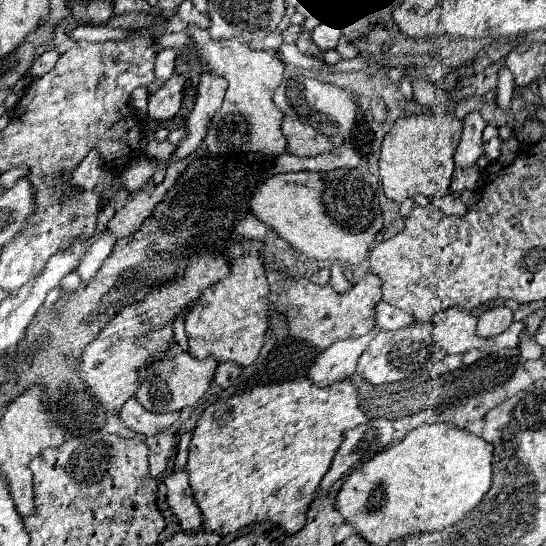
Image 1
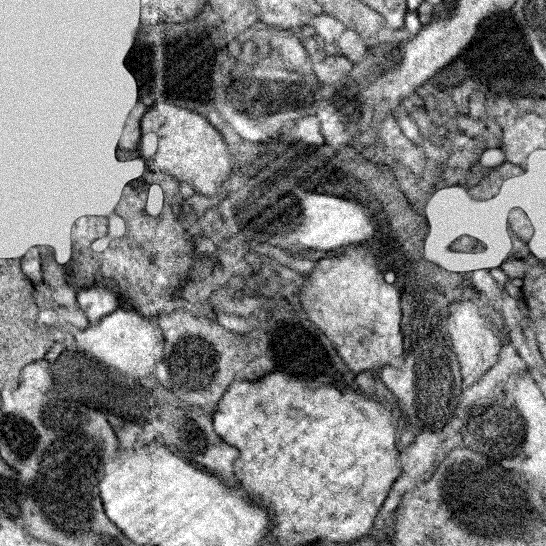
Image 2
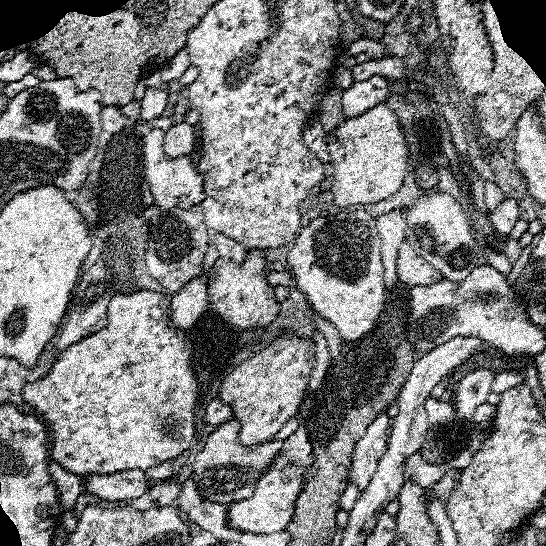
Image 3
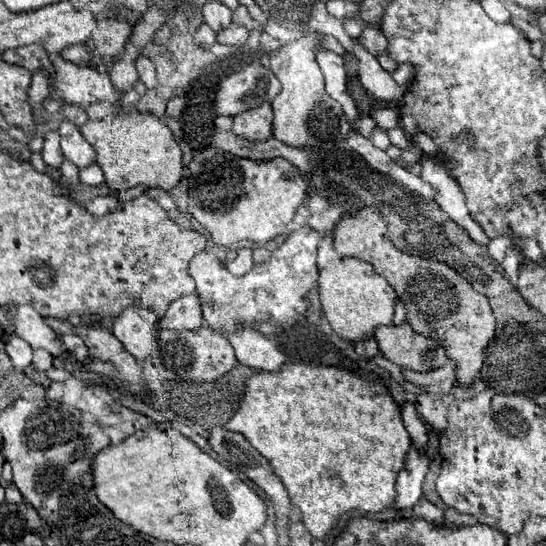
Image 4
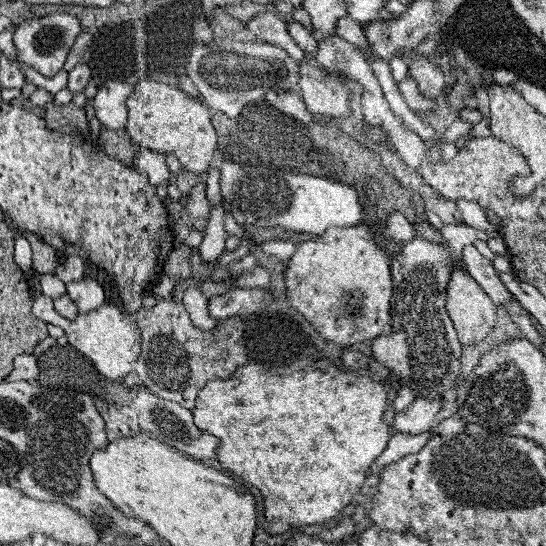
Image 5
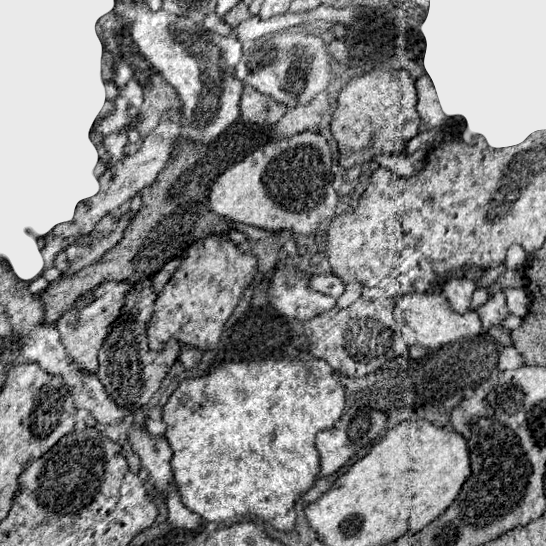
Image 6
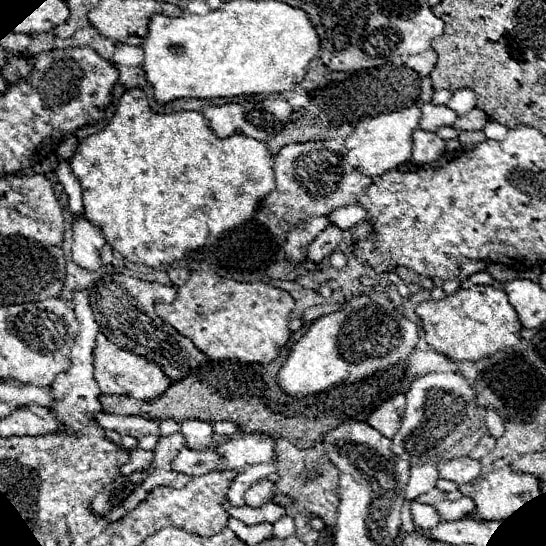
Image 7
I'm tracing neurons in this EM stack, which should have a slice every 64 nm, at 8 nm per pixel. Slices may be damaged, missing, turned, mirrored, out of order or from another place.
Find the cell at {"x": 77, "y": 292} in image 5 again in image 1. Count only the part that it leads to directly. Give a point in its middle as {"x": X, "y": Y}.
{"x": 492, "y": 322}

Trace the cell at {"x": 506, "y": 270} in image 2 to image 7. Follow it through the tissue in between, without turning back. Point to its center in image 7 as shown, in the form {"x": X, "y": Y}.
{"x": 139, "y": 459}

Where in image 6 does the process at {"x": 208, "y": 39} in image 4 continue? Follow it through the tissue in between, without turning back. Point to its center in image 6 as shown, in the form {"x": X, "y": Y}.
{"x": 303, "y": 3}

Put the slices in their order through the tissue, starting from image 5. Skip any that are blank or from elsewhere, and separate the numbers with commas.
5, 2, 7, 6, 3, 1, 4

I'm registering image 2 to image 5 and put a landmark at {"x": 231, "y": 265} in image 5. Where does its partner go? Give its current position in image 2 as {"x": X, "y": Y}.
{"x": 254, "y": 276}

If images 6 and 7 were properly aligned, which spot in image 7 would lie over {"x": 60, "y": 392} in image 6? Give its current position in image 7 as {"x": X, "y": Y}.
{"x": 59, "y": 334}

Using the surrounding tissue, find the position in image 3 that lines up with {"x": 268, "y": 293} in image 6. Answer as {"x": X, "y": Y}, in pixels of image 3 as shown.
{"x": 249, "y": 318}

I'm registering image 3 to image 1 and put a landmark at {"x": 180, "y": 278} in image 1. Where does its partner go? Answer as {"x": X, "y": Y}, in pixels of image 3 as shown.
{"x": 311, "y": 423}

